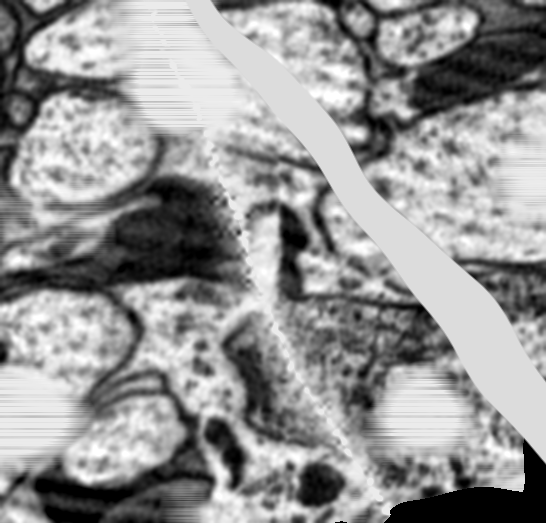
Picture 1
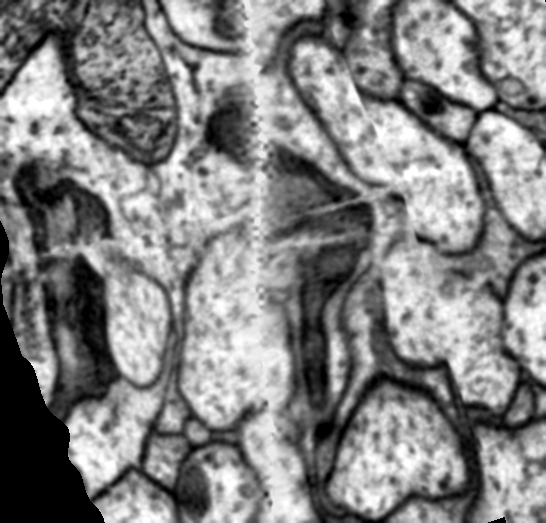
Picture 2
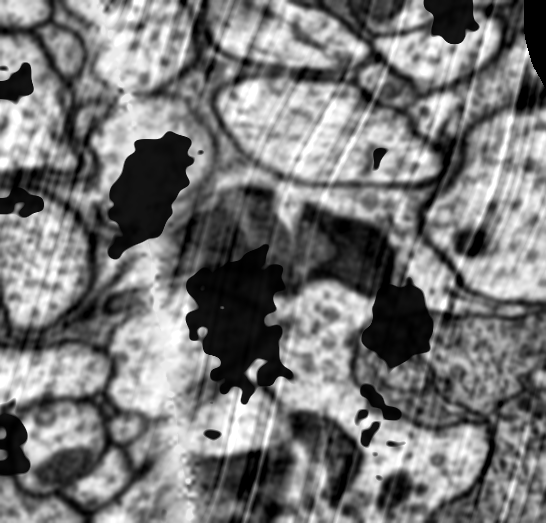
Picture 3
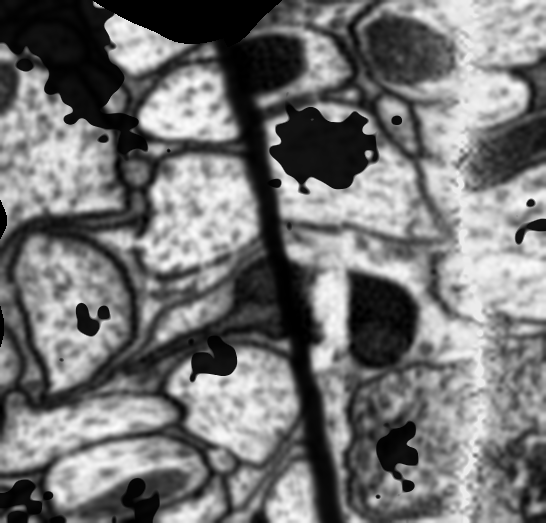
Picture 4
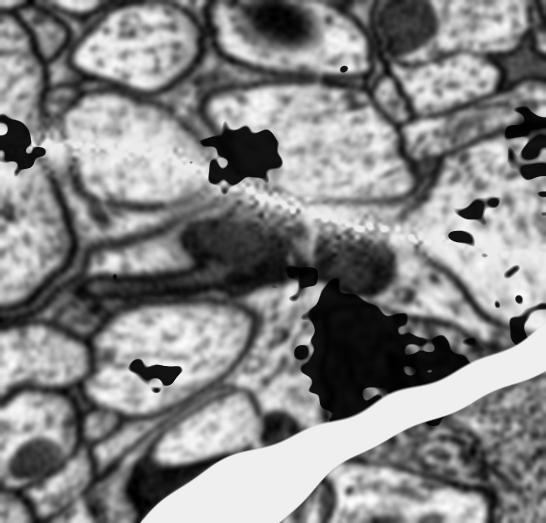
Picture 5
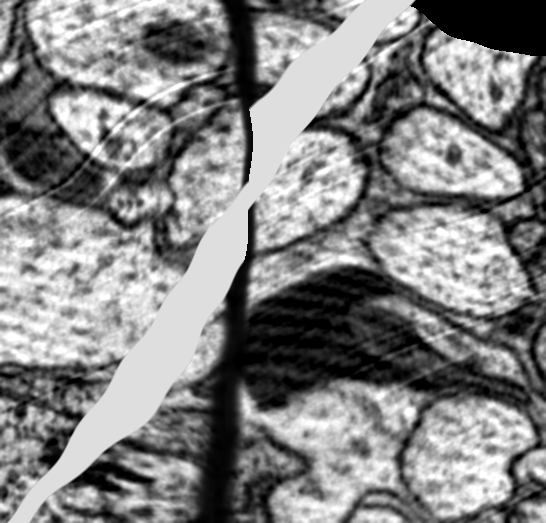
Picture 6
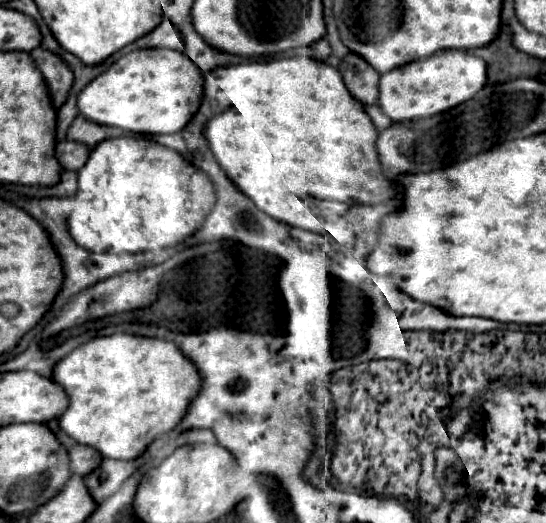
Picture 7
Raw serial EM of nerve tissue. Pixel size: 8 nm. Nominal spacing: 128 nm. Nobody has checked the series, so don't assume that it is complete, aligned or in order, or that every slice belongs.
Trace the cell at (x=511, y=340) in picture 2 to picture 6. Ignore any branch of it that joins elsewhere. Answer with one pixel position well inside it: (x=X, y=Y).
(x=433, y=153)

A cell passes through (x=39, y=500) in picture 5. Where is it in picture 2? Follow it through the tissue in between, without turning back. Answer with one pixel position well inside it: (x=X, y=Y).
(x=162, y=454)

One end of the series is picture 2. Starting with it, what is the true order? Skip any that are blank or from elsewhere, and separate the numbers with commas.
2, 3, 5, 4, 7, 1, 6

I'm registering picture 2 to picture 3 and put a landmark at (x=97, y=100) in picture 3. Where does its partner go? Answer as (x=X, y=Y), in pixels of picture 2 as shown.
(x=529, y=408)

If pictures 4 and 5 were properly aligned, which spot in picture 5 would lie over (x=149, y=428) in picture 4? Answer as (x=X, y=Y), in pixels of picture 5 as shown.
(x=44, y=385)

